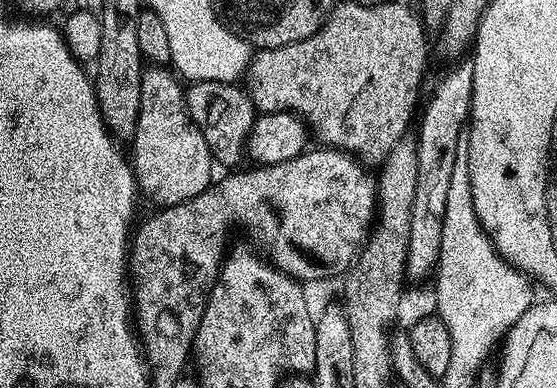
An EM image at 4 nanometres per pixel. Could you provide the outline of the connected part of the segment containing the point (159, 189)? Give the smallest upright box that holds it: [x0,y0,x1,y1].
[129,68,213,208]

